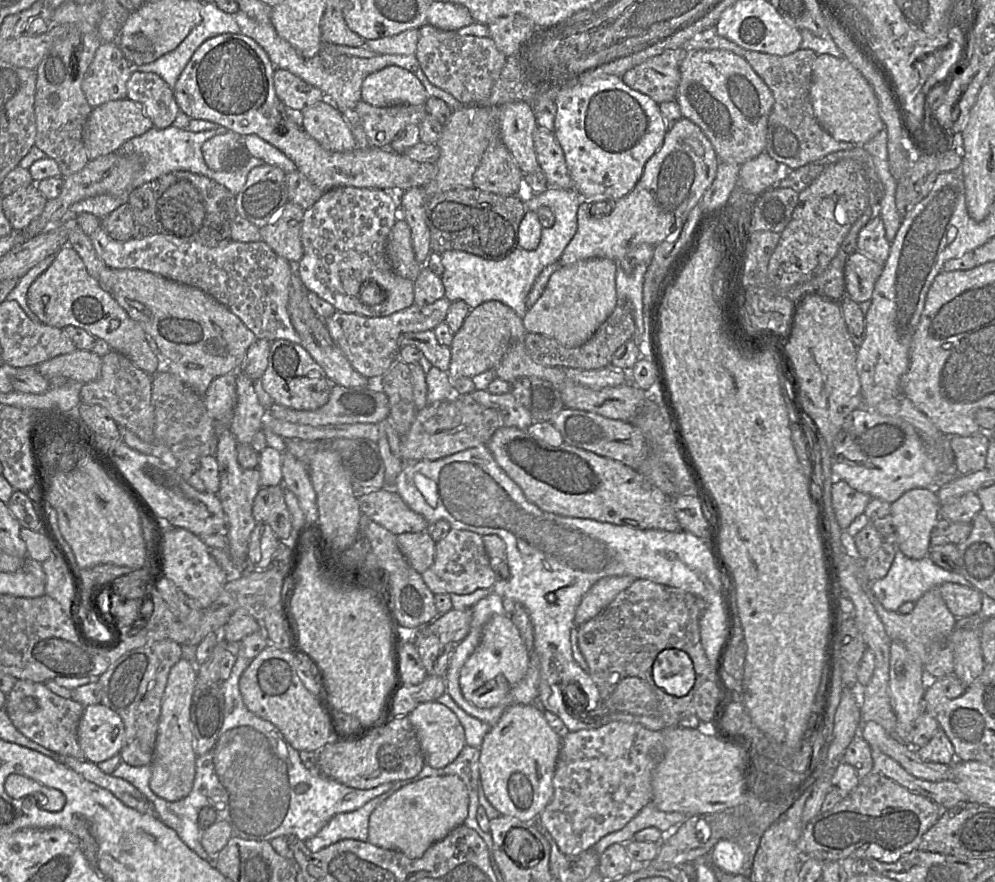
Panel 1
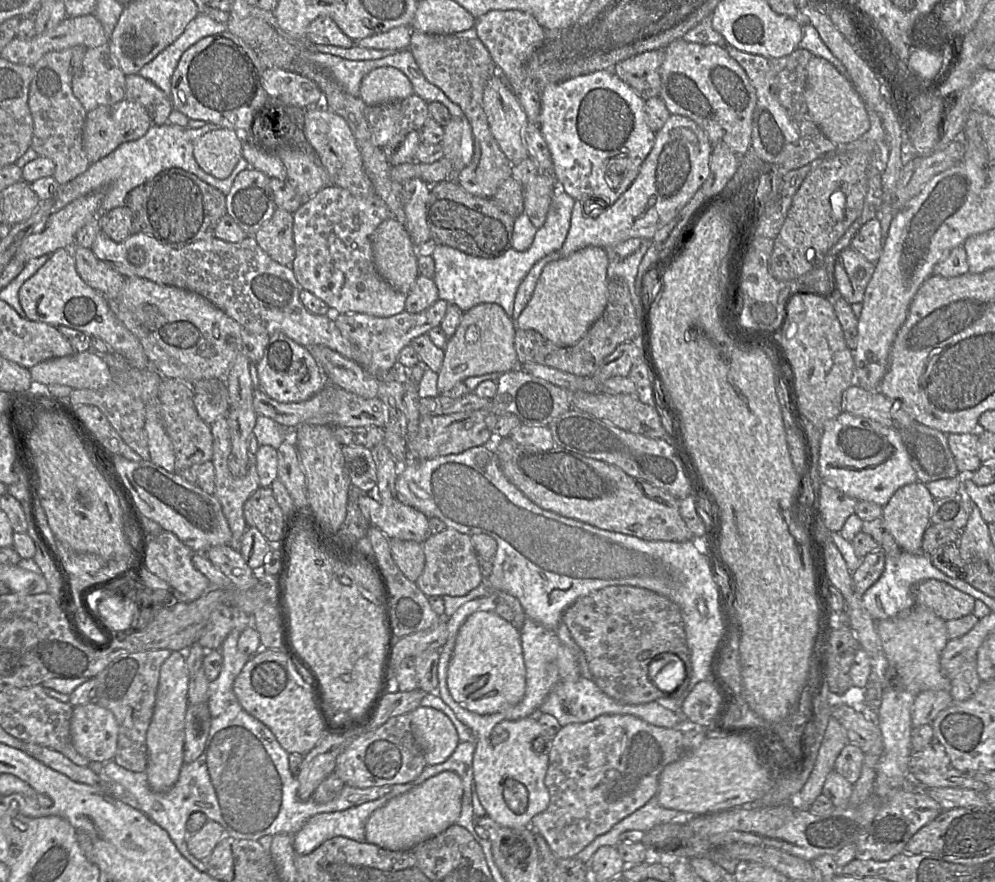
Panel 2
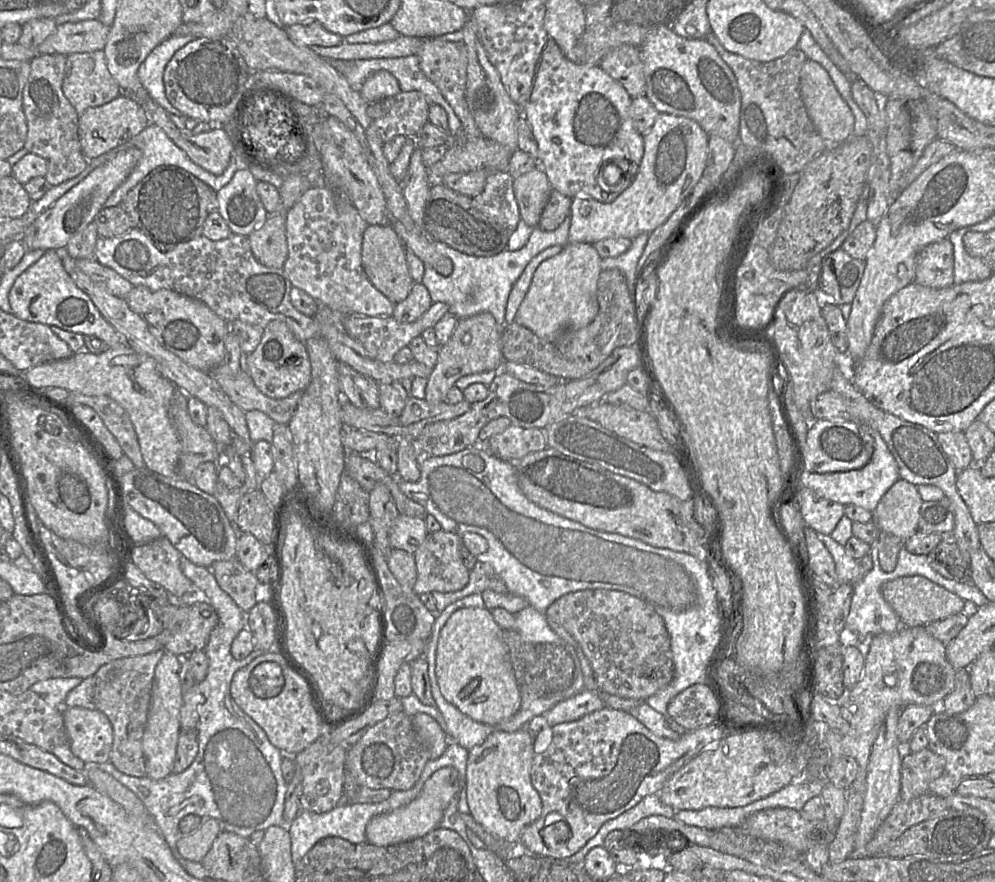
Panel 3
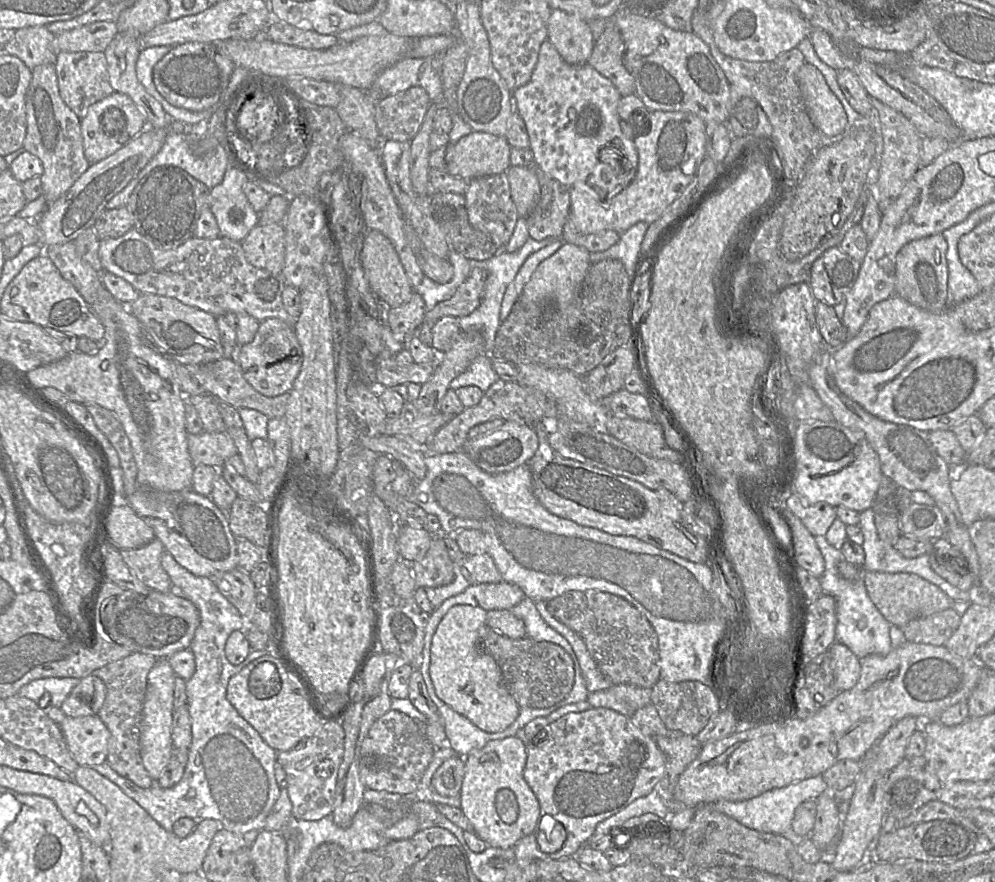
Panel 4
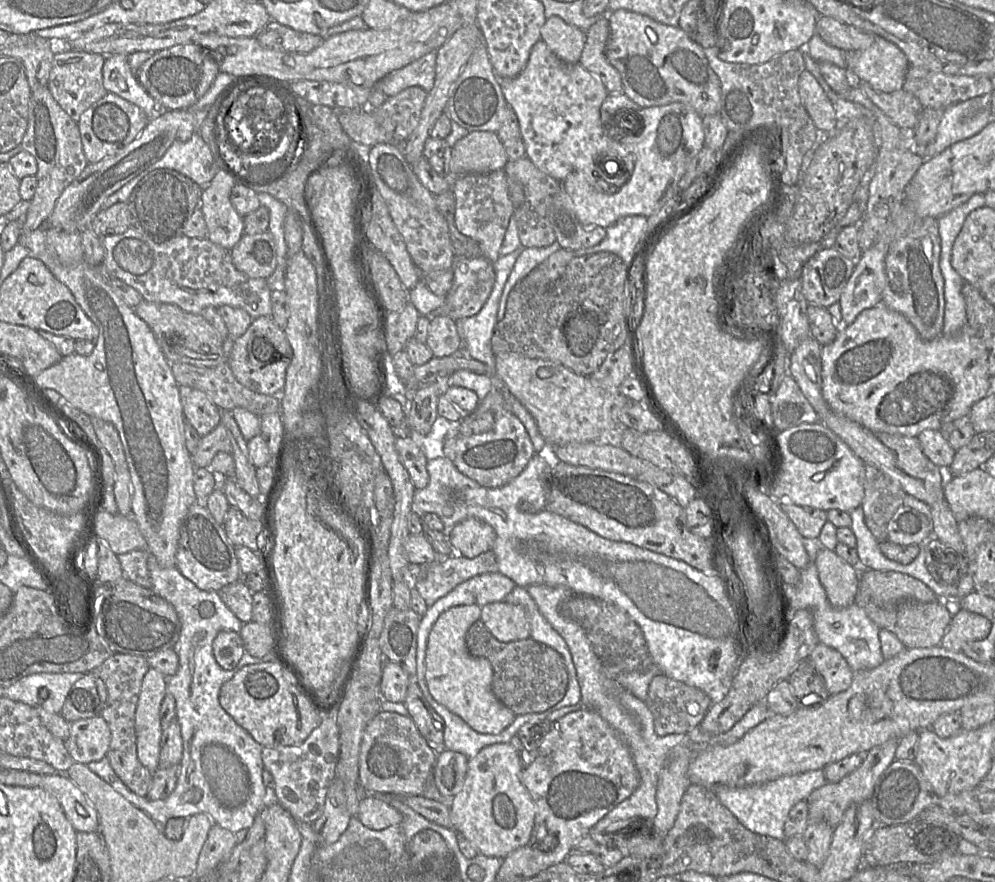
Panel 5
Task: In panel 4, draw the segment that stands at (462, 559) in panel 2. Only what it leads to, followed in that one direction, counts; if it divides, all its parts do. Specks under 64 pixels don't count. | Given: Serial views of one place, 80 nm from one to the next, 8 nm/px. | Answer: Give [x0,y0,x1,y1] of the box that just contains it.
[409,535,454,588]

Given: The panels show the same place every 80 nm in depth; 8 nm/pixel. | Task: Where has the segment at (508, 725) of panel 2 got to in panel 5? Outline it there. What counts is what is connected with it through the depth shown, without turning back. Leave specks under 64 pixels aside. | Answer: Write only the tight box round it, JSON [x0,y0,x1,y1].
[449,742,535,859]

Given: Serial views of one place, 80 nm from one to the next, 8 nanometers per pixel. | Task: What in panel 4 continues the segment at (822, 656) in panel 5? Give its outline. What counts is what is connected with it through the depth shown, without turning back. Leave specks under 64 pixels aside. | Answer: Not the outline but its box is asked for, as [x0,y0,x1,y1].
[829,641,860,692]

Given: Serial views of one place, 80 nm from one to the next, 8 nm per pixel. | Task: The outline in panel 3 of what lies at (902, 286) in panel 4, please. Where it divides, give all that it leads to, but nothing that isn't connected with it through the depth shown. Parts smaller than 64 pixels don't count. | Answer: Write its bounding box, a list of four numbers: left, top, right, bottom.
[914,239,954,289]

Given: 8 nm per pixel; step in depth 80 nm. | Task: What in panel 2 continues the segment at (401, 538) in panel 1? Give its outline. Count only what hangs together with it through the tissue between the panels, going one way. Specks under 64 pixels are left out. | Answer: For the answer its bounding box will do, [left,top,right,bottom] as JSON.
[390,539,425,582]

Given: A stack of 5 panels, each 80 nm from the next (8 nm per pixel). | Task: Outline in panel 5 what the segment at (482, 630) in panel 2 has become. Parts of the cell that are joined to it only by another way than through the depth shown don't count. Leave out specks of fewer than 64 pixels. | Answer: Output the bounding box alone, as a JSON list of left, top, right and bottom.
[425,605,515,734]

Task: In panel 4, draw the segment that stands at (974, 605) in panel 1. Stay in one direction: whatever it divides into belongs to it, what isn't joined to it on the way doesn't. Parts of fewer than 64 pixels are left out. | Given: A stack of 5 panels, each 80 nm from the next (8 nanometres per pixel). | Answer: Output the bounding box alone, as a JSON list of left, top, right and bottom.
[863,571,954,628]

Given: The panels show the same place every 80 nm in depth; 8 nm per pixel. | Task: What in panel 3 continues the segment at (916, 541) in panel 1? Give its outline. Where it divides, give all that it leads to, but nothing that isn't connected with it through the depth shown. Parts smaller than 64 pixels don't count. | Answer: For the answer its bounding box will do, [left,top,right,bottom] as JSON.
[873,479,922,541]

